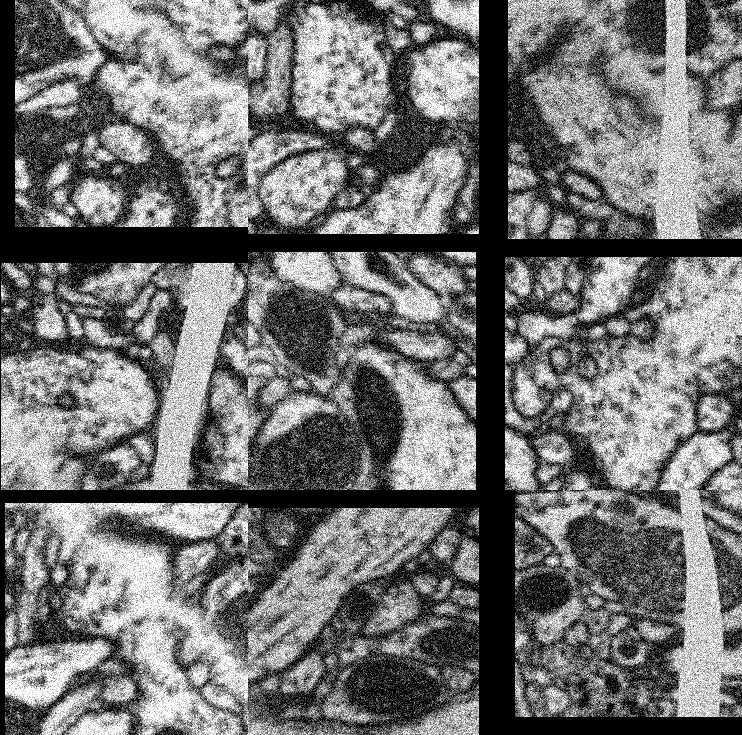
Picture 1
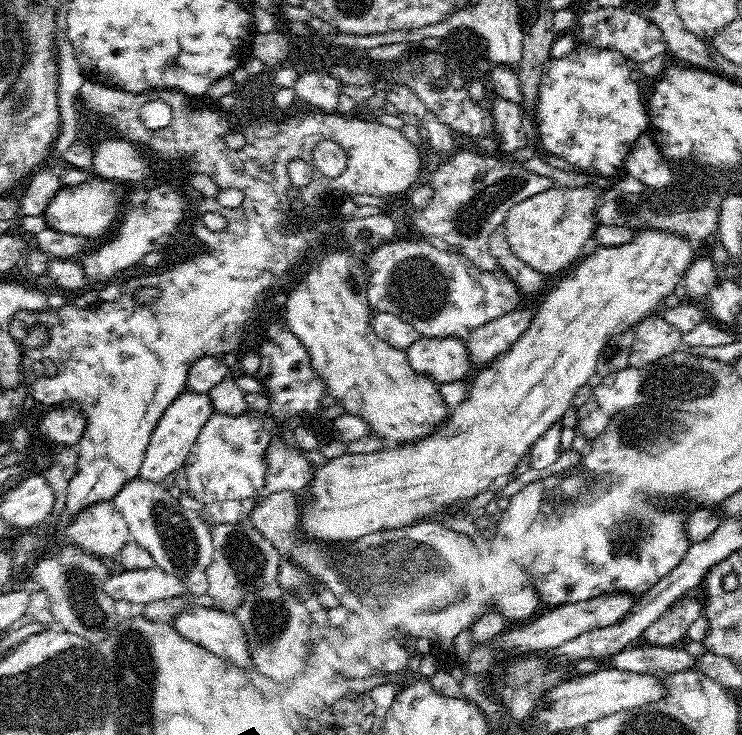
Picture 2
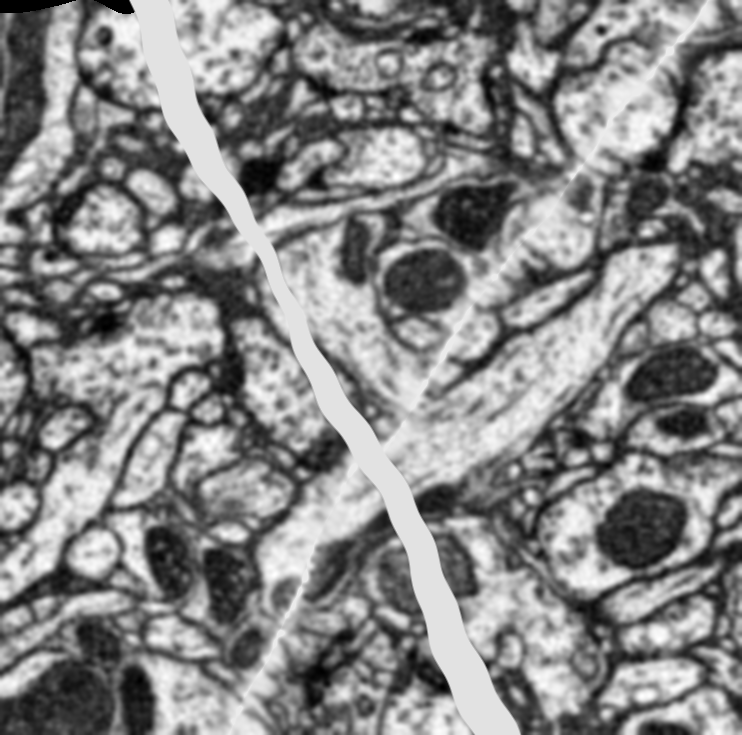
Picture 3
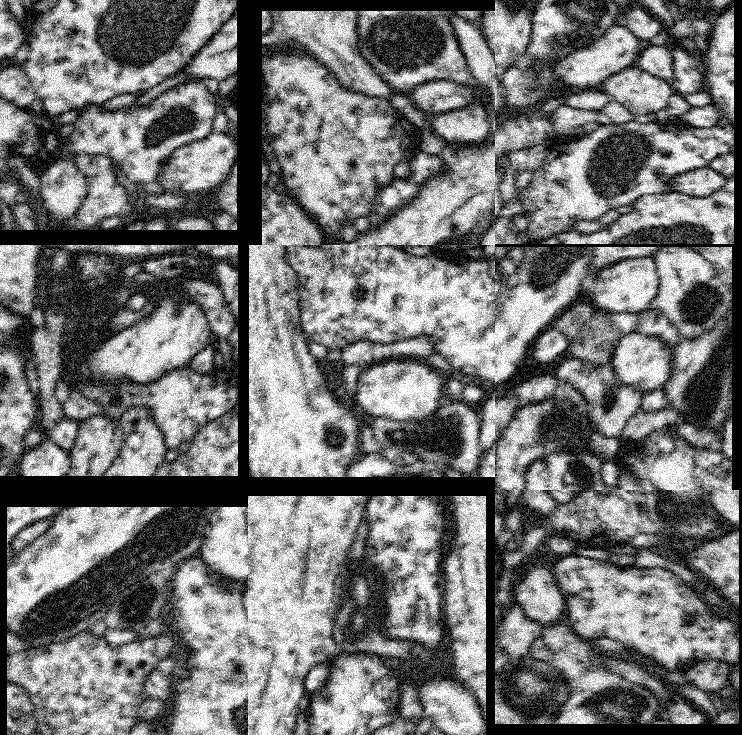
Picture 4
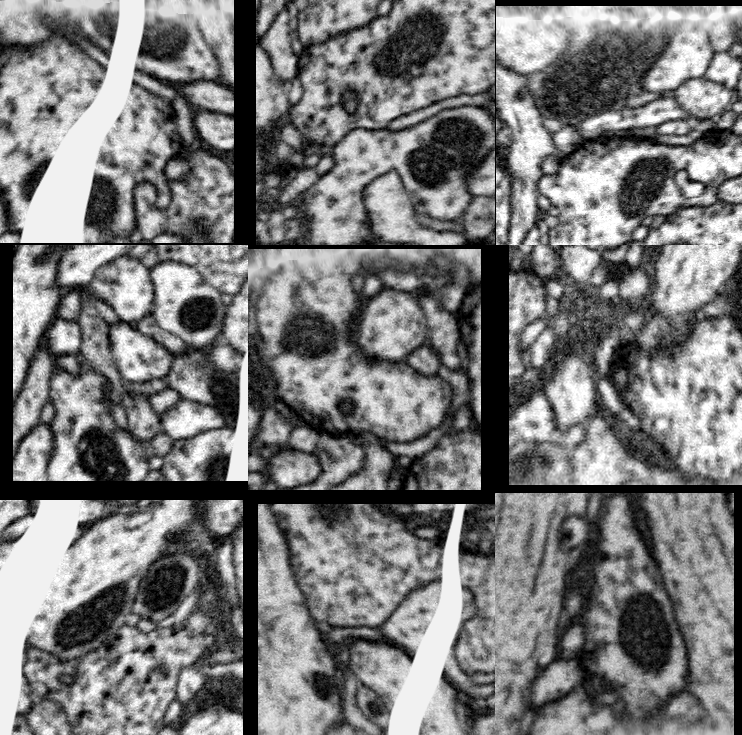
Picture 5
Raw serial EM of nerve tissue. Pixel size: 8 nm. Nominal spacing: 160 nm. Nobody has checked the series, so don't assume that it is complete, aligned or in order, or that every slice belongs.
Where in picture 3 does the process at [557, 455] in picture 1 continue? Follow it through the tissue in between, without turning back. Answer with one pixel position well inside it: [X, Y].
[64, 426]

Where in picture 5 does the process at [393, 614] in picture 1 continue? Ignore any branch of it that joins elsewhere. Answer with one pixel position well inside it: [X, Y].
[703, 98]

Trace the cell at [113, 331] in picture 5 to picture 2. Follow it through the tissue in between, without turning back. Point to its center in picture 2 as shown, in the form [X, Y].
[214, 631]

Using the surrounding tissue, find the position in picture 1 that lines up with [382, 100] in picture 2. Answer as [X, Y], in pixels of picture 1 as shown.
[119, 341]

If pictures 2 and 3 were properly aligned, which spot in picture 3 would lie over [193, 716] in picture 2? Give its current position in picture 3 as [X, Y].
[185, 724]

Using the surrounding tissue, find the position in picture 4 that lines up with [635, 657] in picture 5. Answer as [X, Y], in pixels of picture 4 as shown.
[403, 644]

